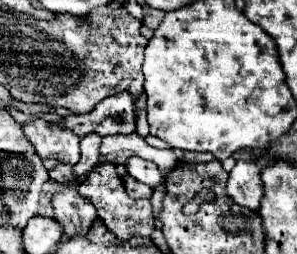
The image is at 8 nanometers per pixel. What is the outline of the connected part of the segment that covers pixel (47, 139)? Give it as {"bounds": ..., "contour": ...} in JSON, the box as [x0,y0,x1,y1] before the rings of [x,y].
{"bounds":[22,118,80,164],"contour":[[[36,118],[26,122],[22,130],[40,158],[54,158],[66,164],[76,164],[80,160],[80,136],[62,128],[60,122]]]}

